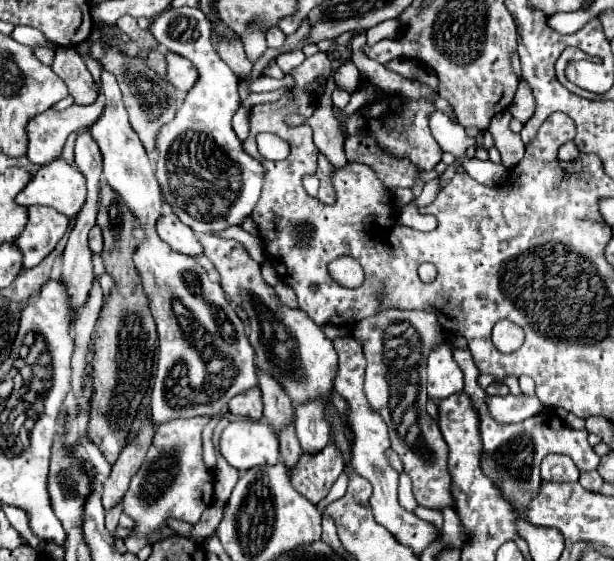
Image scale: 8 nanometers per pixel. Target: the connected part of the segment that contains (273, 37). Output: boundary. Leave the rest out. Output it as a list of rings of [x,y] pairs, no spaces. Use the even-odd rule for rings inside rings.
[[[270,27],[266,31],[266,41],[268,41],[268,47],[282,47],[286,35],[278,29],[278,27]]]

